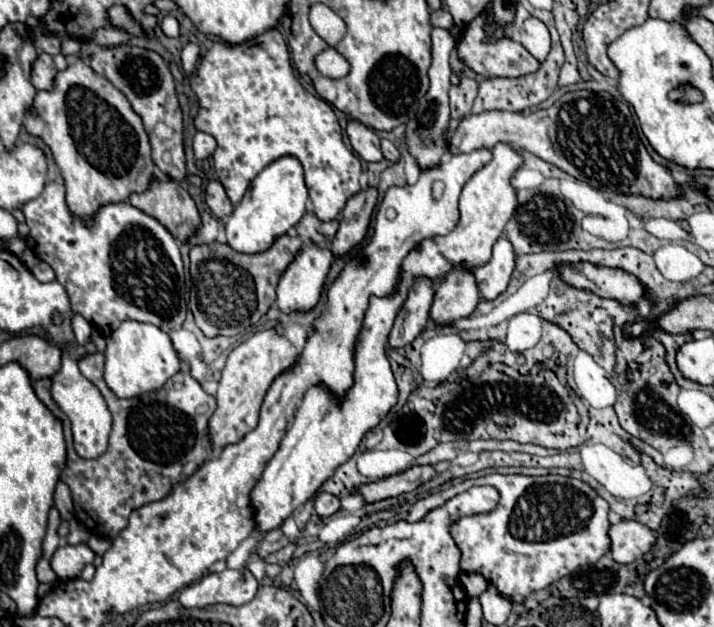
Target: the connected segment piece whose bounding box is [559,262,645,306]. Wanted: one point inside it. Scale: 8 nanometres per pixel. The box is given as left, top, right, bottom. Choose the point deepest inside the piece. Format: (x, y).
(605, 282)

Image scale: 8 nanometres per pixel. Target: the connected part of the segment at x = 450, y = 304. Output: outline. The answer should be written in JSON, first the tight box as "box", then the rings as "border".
{"box":[429,268,479,326],"border":[[[455,268],[437,284],[429,322],[437,326],[451,326],[459,318],[469,318],[479,304],[477,284],[471,272]]]}

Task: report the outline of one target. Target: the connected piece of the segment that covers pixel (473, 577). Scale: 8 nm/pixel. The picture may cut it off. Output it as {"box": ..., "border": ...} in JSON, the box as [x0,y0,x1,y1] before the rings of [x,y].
{"box":[459,572,489,596],"border":[[[461,572],[459,582],[463,584],[463,588],[465,588],[465,592],[469,596],[479,596],[489,586],[489,582],[483,580],[483,576],[479,576],[479,574],[467,574],[467,572]]]}

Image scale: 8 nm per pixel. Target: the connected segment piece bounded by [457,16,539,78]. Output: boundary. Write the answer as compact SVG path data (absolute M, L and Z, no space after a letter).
M477 16L465 30L463 36L459 38L459 58L465 66L469 66L471 70L475 70L481 76L509 76L509 78L519 78L519 76L527 76L531 72L539 70L539 62L517 42L509 40L509 38L501 38L497 42L489 42L485 38L485 18Z

